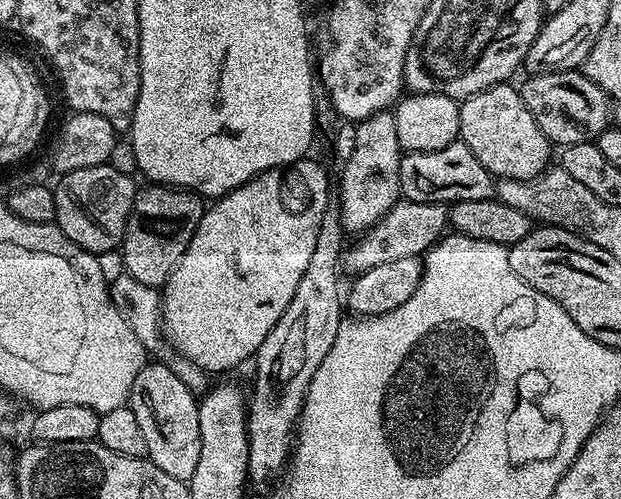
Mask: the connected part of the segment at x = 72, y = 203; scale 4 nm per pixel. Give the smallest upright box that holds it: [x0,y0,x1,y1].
[54,165,137,253]

